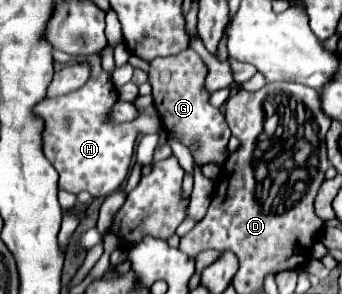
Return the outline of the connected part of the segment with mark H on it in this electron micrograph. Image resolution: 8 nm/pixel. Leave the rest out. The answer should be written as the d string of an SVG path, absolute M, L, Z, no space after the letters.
M101 71L99 77L89 79L81 89L55 99L45 97L33 107L35 115L45 123L41 145L45 157L59 173L59 189L73 195L89 191L93 197L115 193L129 175L137 135L159 131L157 115L143 115L133 123L115 123L111 119L111 107L118 98L111 73Z

